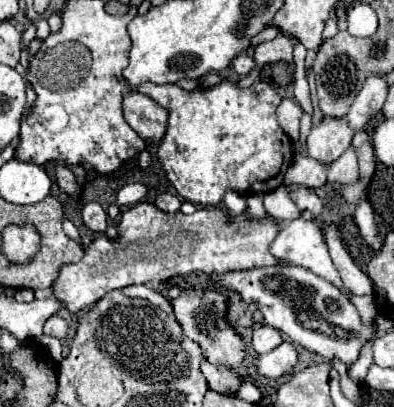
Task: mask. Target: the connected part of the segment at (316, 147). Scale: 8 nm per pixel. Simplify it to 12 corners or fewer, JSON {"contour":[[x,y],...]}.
{"contour":[[323,118],[305,156],[331,164],[351,146],[345,118]]}

